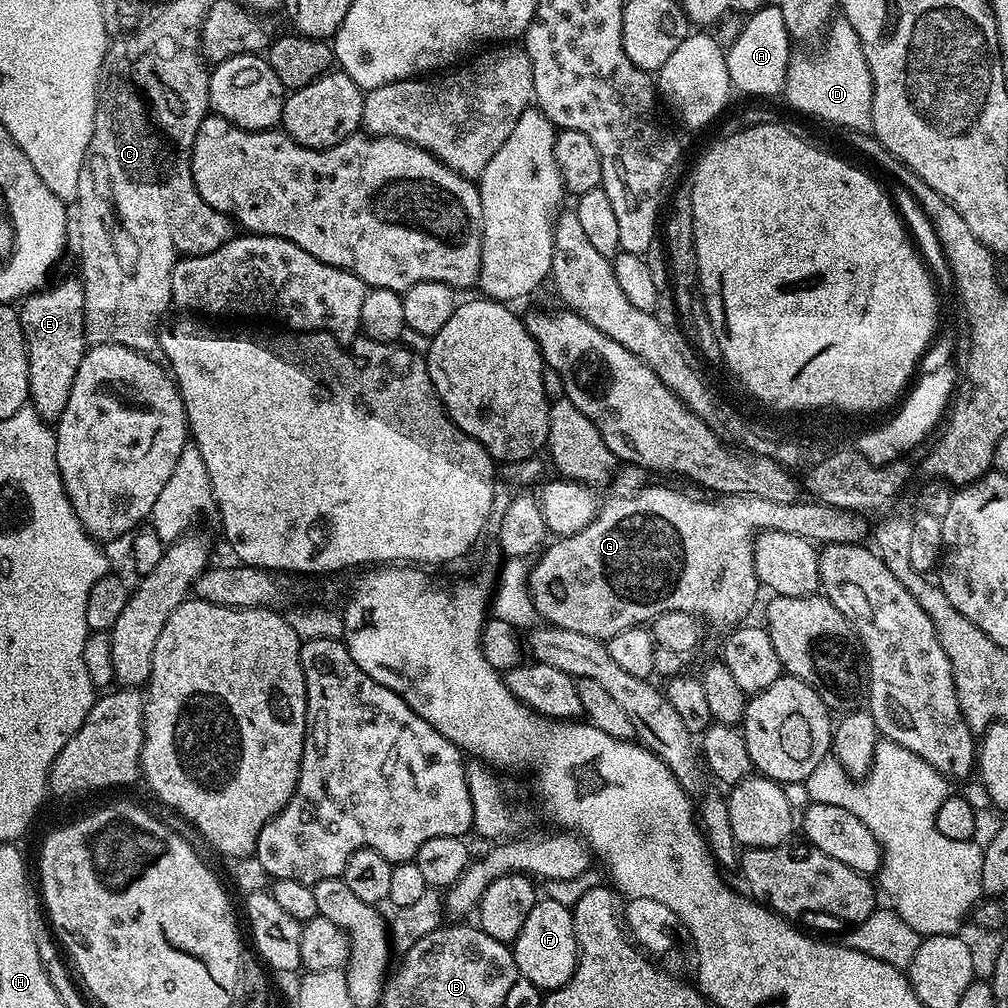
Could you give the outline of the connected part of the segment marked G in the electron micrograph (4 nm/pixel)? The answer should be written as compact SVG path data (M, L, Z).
M652 484L649 488L640 488L633 496L616 496L613 500L604 500L599 505L599 512L596 517L578 533L570 534L553 539L553 544L549 543L535 557L528 573L528 593L536 607L537 617L541 621L547 622L553 628L565 628L574 630L578 634L586 634L595 640L607 641L614 634L618 634L627 628L647 625L658 614L667 612L685 612L691 616L699 618L705 625L713 624L716 628L731 630L743 625L744 620L752 612L752 607L756 604L756 595L762 592L762 585L754 570L754 554L752 553L752 542L757 533L761 532L785 532L794 534L803 540L809 540L812 544L823 546L826 544L859 544L869 535L870 524L867 524L863 515L851 512L848 508L835 508L829 504L819 502L808 502L802 500L786 504L782 502L770 502L766 498L757 496L725 496L719 498L708 498L712 500L699 500L696 496L691 496L688 492L679 492L676 488L667 488L664 484Z

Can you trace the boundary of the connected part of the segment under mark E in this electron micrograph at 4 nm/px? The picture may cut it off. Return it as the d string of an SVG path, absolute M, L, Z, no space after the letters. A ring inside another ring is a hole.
M73 278L54 284L25 296L18 308L28 351L30 406L45 422L59 420L62 410L66 410L74 386L74 374L78 374L78 366L82 366L86 351L83 283Z

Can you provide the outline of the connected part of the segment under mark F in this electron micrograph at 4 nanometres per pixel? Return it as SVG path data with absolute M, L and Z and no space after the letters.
M547 898L537 899L534 910L526 918L526 923L511 945L514 962L522 974L534 987L551 990L566 986L576 969L576 939L572 909Z

